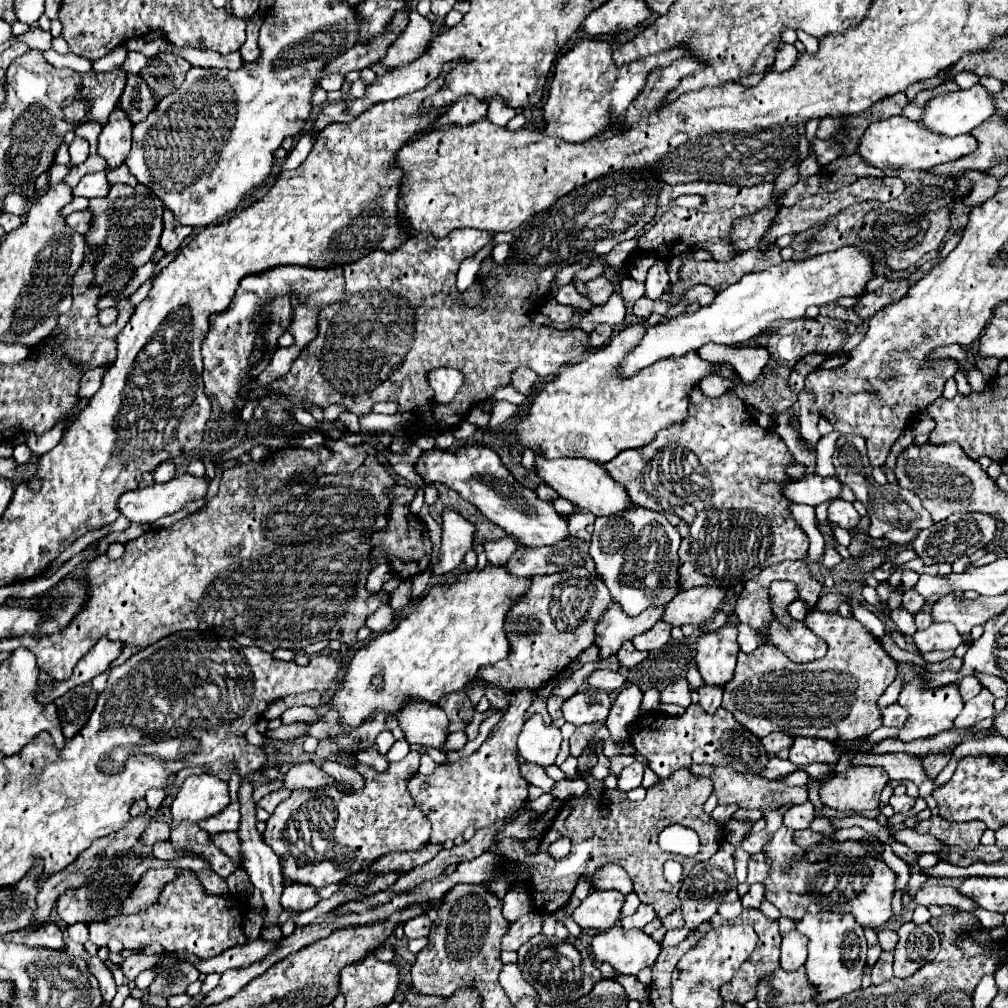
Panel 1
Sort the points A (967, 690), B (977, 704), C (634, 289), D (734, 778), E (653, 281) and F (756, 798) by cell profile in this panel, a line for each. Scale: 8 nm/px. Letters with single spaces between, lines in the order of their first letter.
A
B
C
D F
E

